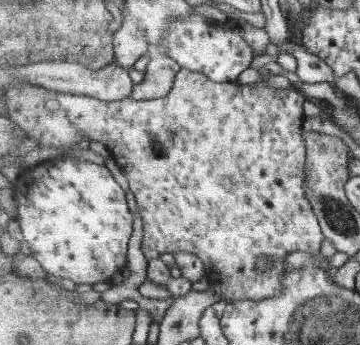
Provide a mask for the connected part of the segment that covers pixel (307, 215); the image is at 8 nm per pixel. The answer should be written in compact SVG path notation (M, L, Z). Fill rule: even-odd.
M182 68L176 75L172 90L161 99L137 100L132 97L119 101L103 101L96 97L86 95L73 95L67 93L58 93L53 90L46 90L43 87L43 107L41 115L37 115L37 125L43 125L43 137L45 143L56 145L58 142L67 143L71 147L77 139L87 136L88 140L101 142L121 171L127 176L130 190L136 198L139 214L142 218L144 227L144 243L148 249L160 254L177 254L186 252L197 255L208 271L206 285L215 285L219 283L226 287L226 296L224 301L228 303L239 300L257 300L277 297L283 291L283 278L289 271L286 265L286 257L290 253L305 252L312 254L327 243L328 237L322 230L320 221L314 207L309 199L305 186L307 147L303 134L303 121L305 109L303 103L307 99L306 95L297 90L292 85L283 90L274 90L269 88L265 82L257 84L239 84L237 81L229 83L219 83L215 78L210 78L201 72ZM261 255L273 257L273 267L269 271L261 272L255 269L257 258Z

